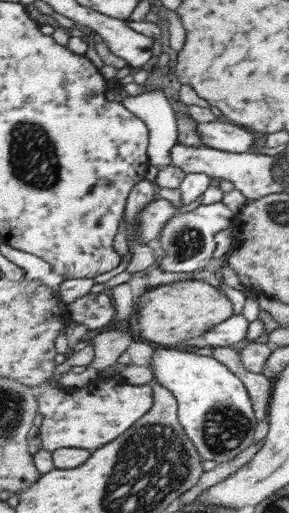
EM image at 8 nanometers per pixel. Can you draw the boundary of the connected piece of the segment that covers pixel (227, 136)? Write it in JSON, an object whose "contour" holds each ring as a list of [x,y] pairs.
{"contour":[[[199,122],[204,145],[216,150],[250,153],[256,138],[254,132],[232,122]]]}

